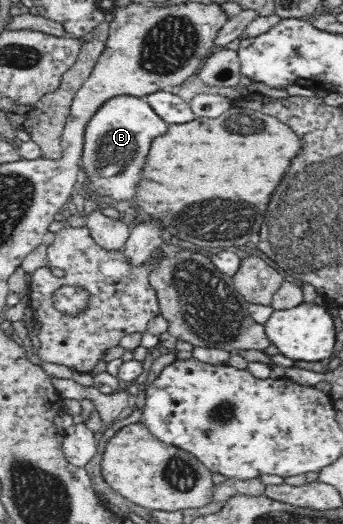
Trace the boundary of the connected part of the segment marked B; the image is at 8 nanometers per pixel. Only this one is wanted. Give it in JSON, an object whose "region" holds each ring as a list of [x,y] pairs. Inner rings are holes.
{"region":[[[121,95],[105,101],[96,110],[96,113],[91,117],[85,129],[83,154],[80,161],[80,166],[85,169],[83,186],[86,185],[86,181],[90,181],[90,189],[98,194],[113,197],[118,201],[132,201],[141,179],[141,175],[138,173],[140,172],[140,167],[144,165],[146,153],[150,149],[150,143],[158,135],[166,133],[166,129],[167,123],[154,112],[150,105],[148,105],[148,102],[143,98]]]}

